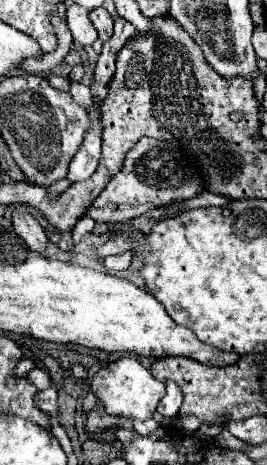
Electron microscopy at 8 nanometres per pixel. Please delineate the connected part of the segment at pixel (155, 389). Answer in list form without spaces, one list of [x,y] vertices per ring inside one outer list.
[[[124,357],[124,359],[118,359],[118,361],[112,361],[112,363],[104,365],[90,379],[90,391],[102,401],[104,411],[108,415],[146,421],[154,415],[158,401],[164,397],[164,383],[152,379],[150,371],[142,363],[138,363],[136,359]]]

